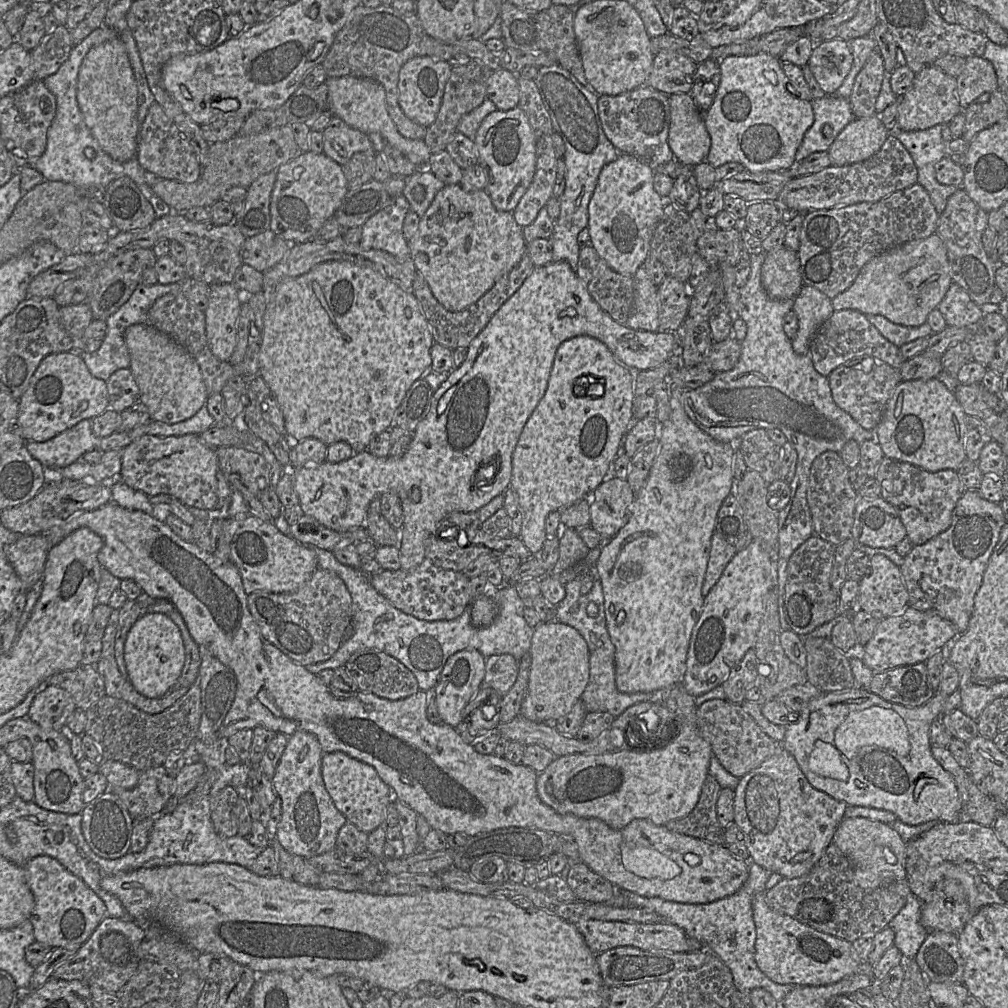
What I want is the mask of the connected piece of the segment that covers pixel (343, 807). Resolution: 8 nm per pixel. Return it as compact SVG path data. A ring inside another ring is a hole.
M344 752L324 753L321 774L335 807L359 830L369 834L384 823L385 810L394 800L391 788L379 777L374 767Z

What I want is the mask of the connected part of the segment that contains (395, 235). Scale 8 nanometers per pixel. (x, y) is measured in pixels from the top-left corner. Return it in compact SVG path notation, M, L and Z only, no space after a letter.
M403 194L391 205L371 216L362 226L360 246L364 250L382 250L403 262L410 258L410 248L403 234L403 224L410 204Z

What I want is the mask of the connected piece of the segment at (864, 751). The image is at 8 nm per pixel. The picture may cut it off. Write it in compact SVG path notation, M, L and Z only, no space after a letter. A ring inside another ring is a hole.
M855 686L849 690L839 692L822 692L820 695L810 700L807 706L799 713L800 716L796 722L786 726L785 736L781 744L784 749L795 758L802 773L812 787L826 793L835 800L844 802L847 806L887 810L894 813L897 819L907 825L919 825L929 821L953 823L960 820L962 802L952 775L949 774L932 756L932 743L929 735L932 722L941 717L942 706L947 696L949 695L942 695L941 693L936 692L926 703L917 707L906 707L901 704L886 701L880 696L870 692L867 688L862 688L860 686ZM921 778L934 778L937 782L935 784L926 783L920 792L919 797L915 799L914 789L917 781Z

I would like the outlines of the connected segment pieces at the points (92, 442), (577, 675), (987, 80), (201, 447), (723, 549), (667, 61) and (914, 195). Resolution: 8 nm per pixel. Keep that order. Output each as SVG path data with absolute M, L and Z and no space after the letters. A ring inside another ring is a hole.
M84 419L45 442L27 441L26 448L48 471L64 468L82 459L84 453L99 448L100 437L93 431L93 419Z
M554 620L534 628L530 654L528 688L518 716L535 723L554 724L571 711L588 684L590 661L587 643L576 629Z
M983 57L966 58L962 72L956 78L958 99L963 109L967 108L983 93L998 90L994 66Z
M198 434L160 437L144 435L122 450L119 478L147 496L170 495L187 507L209 510L213 517L228 516L233 488L222 473L216 449L208 447Z
M714 533L711 539L711 549L707 569L702 585L702 595L707 596L719 580L725 567L736 554L735 547L727 543L720 535Z
M663 49L655 55L647 85L666 95L690 93L698 64L689 57Z
M919 183L877 202L860 202L799 214L804 214L797 251L802 281L805 286L818 289L831 300L848 289L863 266L875 256L936 233L939 219L928 192Z

